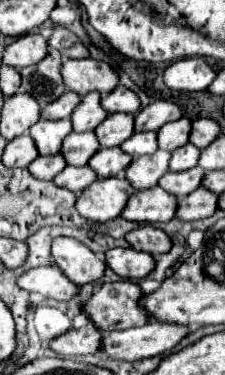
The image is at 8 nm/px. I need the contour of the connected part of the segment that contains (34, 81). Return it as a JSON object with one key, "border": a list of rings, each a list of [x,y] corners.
{"border":[[[49,49],[47,57],[41,63],[21,69],[21,85],[25,87],[27,93],[37,97],[41,105],[47,105],[67,91],[61,77],[61,65],[61,53],[57,49]]]}

